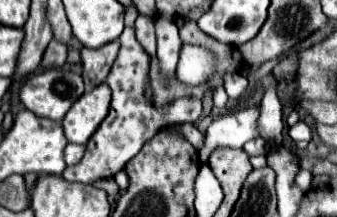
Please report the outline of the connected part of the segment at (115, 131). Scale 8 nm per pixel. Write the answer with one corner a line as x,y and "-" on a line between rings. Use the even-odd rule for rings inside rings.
126,27
120,35
120,53
114,61
114,67
108,75
108,85
112,89
112,105
110,113
102,121
102,125
96,129
96,133
86,143
86,153
80,163
66,167
62,177
68,181
78,183
94,183
96,179
108,179
114,177
120,169
124,169
126,161
130,161
142,145
152,139
164,125
182,125
182,123
196,123
202,113
202,103
198,99
180,99
174,101
168,109
156,109
146,97
144,87
148,83
148,67
150,67
150,55
144,51
144,47
138,43
134,35
134,27

